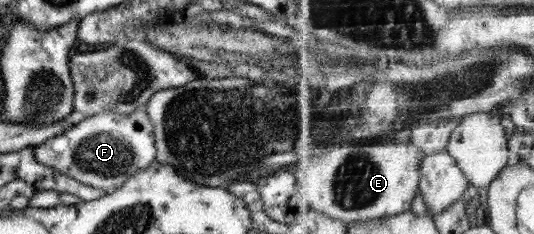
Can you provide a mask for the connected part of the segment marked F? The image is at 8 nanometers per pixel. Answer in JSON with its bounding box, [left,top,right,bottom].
[34,110,155,193]

